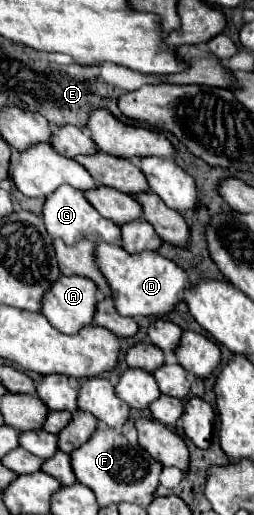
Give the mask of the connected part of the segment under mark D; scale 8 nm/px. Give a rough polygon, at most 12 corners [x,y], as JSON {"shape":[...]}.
{"shape":[[95,244],[121,316],[161,318],[189,286],[157,252]]}

